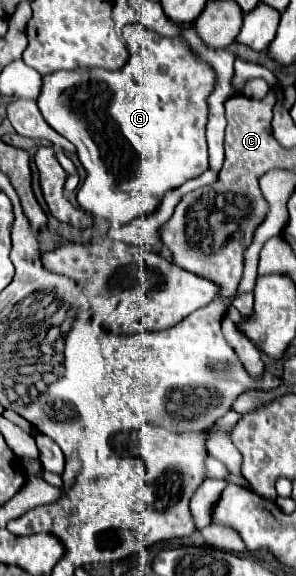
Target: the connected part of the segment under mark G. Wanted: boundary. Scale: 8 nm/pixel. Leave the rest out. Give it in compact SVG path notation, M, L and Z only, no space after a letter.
M129 23L123 27L123 39L131 55L123 69L51 73L41 79L37 107L45 121L77 147L79 161L87 171L87 179L77 191L81 207L97 217L127 225L135 217L155 211L167 191L201 175L209 167L205 141L207 97L215 89L217 75L207 61L193 53L183 37L161 37L143 25Z

